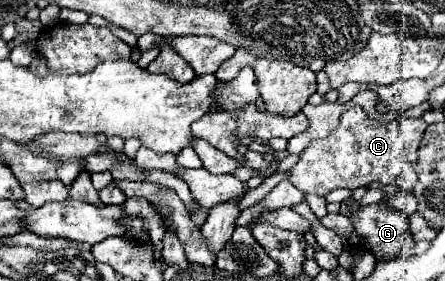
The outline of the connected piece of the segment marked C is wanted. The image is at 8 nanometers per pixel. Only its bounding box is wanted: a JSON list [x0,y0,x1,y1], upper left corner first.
[288,107,426,197]

